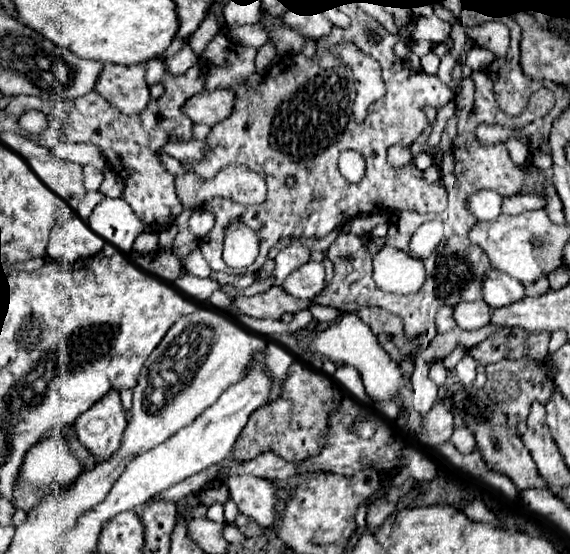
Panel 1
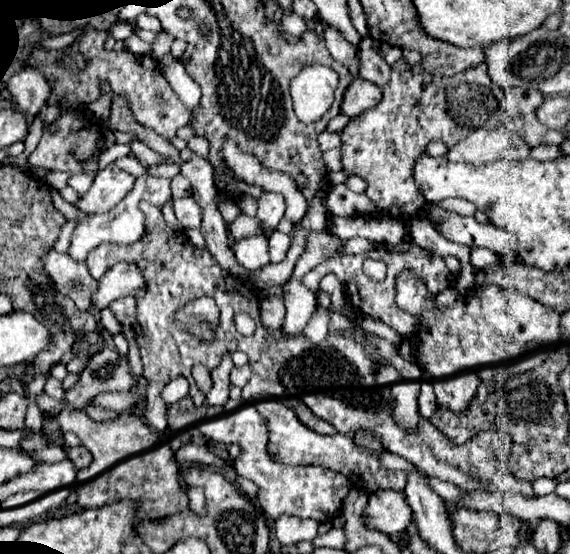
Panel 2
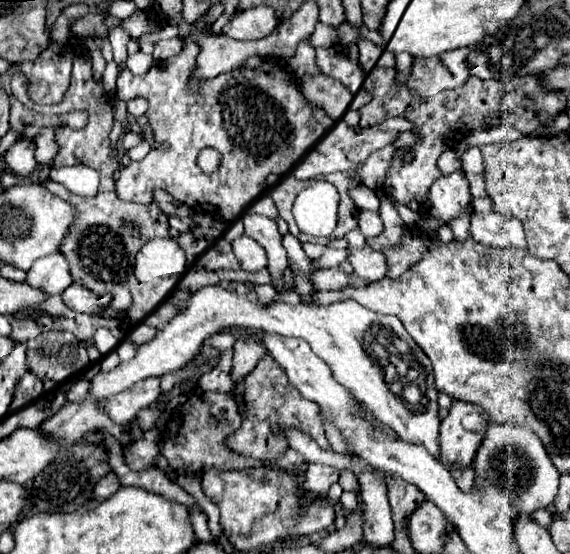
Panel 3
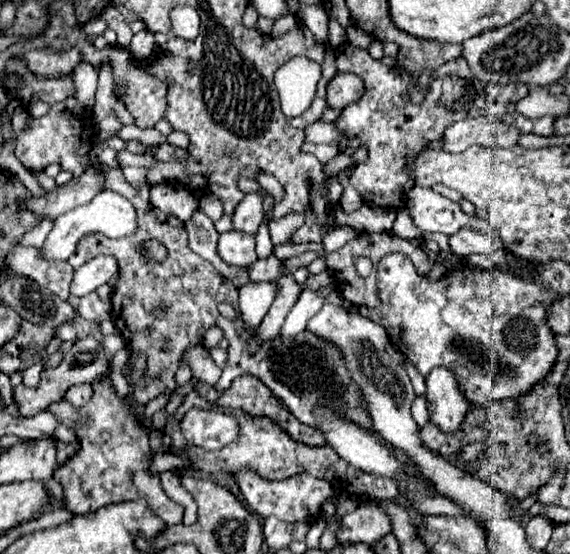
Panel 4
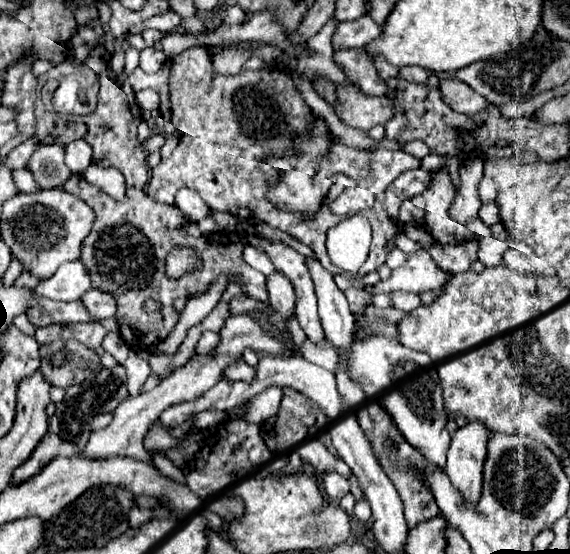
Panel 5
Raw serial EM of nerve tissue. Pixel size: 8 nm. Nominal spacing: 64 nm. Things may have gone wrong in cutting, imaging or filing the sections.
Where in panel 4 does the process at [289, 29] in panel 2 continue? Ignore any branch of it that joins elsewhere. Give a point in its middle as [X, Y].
[282, 24]

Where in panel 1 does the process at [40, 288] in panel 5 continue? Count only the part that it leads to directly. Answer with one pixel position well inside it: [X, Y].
[500, 289]

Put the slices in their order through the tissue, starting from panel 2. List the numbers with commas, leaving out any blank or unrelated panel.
2, 4, 1, 3, 5

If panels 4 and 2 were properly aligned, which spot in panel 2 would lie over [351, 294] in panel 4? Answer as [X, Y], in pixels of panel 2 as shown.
[367, 305]

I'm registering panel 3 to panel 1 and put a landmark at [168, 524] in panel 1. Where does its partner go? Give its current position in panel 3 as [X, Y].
[394, 515]

